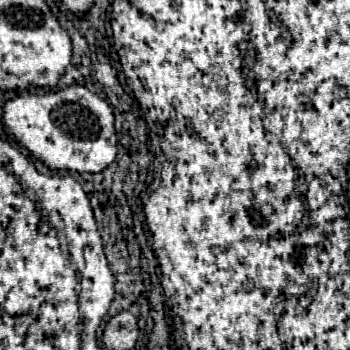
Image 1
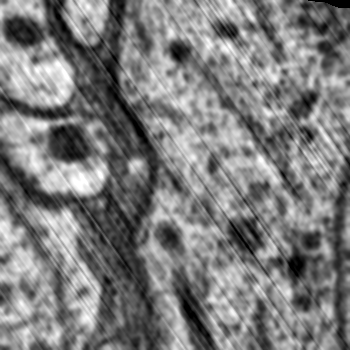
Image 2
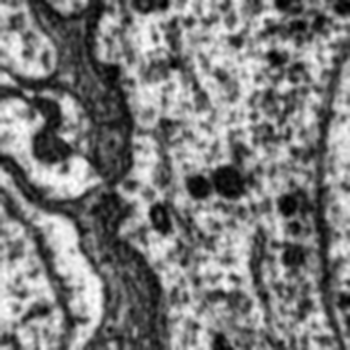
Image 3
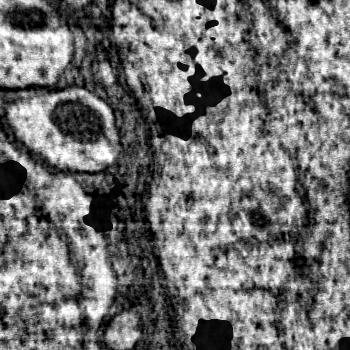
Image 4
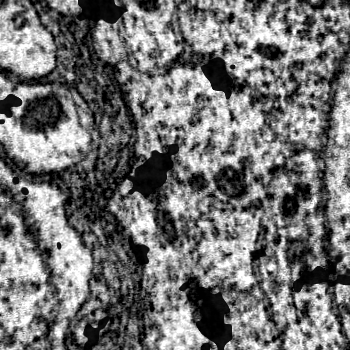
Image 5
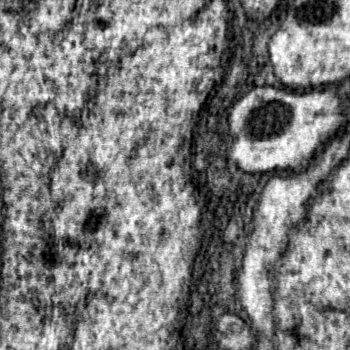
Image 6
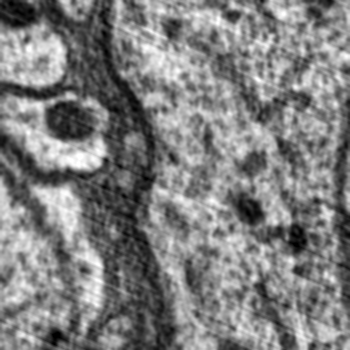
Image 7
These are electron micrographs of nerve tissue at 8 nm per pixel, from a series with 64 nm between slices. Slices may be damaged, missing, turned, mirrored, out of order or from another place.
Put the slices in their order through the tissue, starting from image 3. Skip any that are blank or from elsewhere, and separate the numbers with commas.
3, 5, 2, 7, 6, 1, 4

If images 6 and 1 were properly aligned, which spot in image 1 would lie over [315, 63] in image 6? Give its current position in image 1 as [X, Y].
[23, 66]

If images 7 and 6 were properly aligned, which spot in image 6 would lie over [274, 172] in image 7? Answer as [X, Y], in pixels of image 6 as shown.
[70, 181]

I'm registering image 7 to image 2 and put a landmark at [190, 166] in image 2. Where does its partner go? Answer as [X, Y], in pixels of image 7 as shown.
[186, 139]

